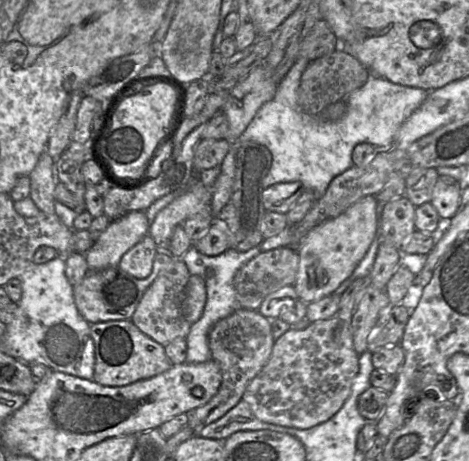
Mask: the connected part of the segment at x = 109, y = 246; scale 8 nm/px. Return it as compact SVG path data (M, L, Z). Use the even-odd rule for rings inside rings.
M131 211L111 220L106 230L85 253L89 270L117 267L122 256L149 232L145 211Z

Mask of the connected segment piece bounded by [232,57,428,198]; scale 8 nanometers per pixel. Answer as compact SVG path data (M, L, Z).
M302 57L296 59L278 84L274 98L258 110L232 146L236 156L238 146L248 141L264 145L270 151L272 163L262 180L263 190L278 183L301 182L306 190L312 190L319 198L336 176L354 166L352 153L356 145L369 143L376 148L391 148L402 124L423 103L428 92L369 73L367 82L345 98L345 115L337 121L327 121L302 112L298 106L298 88L309 62Z

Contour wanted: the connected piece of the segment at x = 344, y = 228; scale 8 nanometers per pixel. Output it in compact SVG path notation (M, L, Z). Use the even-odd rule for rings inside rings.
M374 195L362 197L337 217L312 229L295 248L299 254L299 266L293 286L300 300L312 303L334 293L353 273L375 236L376 207Z

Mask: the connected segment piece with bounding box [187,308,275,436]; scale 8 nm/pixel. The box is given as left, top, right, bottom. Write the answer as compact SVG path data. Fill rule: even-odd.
M240 308L226 318L218 321L208 335L212 360L216 361L222 372L222 383L218 393L207 404L189 414L188 425L198 436L200 431L226 415L243 398L248 384L262 370L269 360L275 343L271 320L258 310Z

